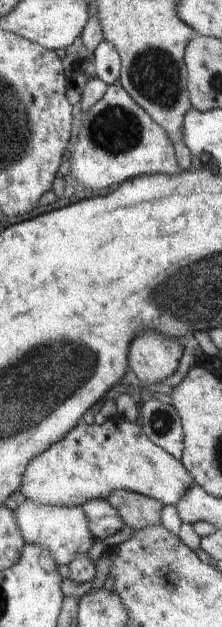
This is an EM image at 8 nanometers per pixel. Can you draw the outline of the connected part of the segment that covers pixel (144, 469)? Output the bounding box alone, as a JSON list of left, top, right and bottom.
[19,417,195,507]

